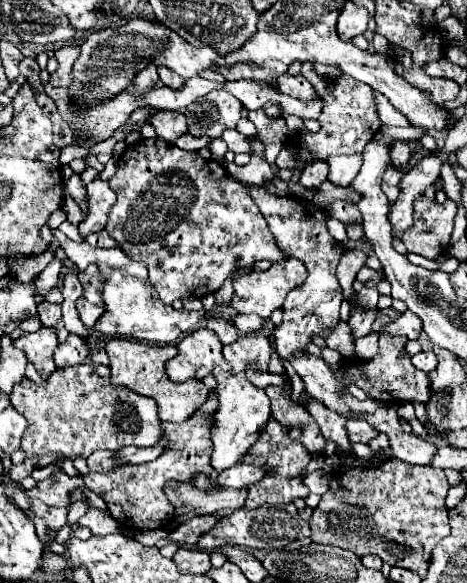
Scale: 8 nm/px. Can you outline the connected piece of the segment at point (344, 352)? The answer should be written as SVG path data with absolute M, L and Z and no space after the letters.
M345 320L337 322L337 328L333 328L331 336L327 338L327 346L335 348L347 360L355 360L355 336L351 334L349 322Z

